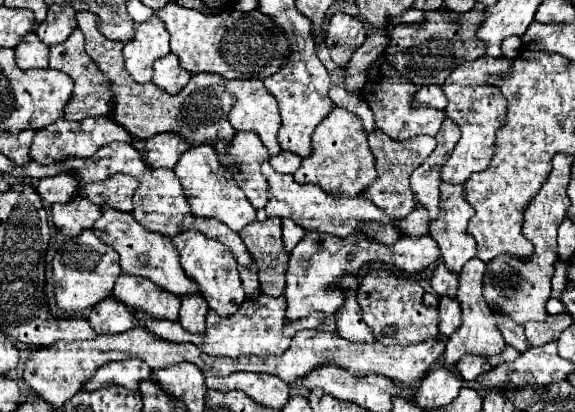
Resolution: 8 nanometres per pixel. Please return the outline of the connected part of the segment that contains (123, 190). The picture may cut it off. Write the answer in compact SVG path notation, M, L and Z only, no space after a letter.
M115 175L101 183L89 183L85 189L79 189L75 197L85 197L95 205L109 205L117 211L133 213L133 193L137 189L137 179L129 175Z

